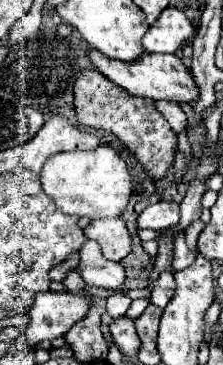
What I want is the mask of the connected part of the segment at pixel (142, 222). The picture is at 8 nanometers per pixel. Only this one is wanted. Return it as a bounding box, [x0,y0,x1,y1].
[138,202,180,230]

